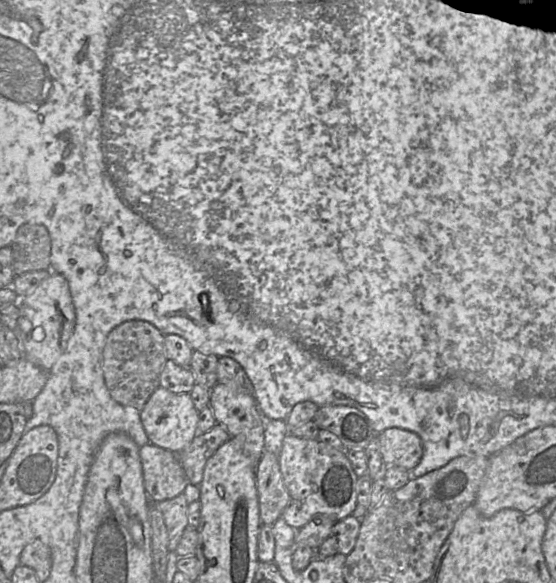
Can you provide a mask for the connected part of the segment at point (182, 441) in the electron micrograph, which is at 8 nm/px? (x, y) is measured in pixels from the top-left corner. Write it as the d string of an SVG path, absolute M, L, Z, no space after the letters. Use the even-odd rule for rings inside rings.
M158 387L140 411L140 418L149 442L173 453L181 453L197 435L199 411L188 393L172 393Z

